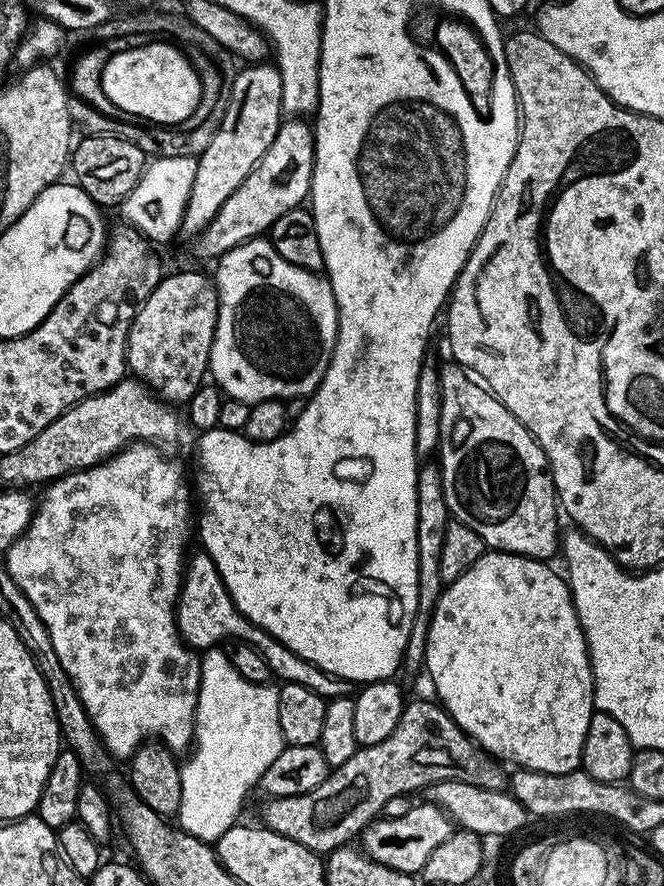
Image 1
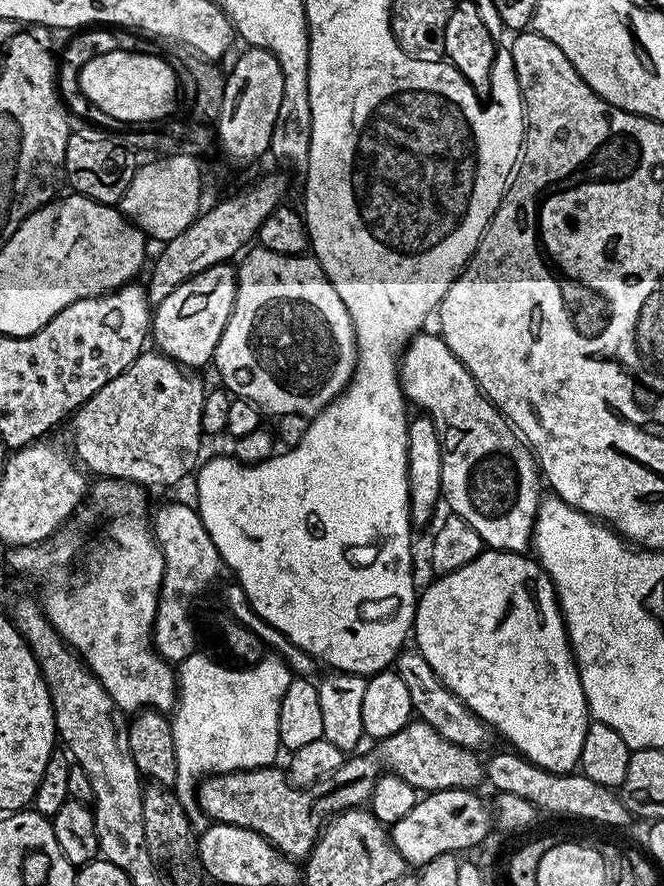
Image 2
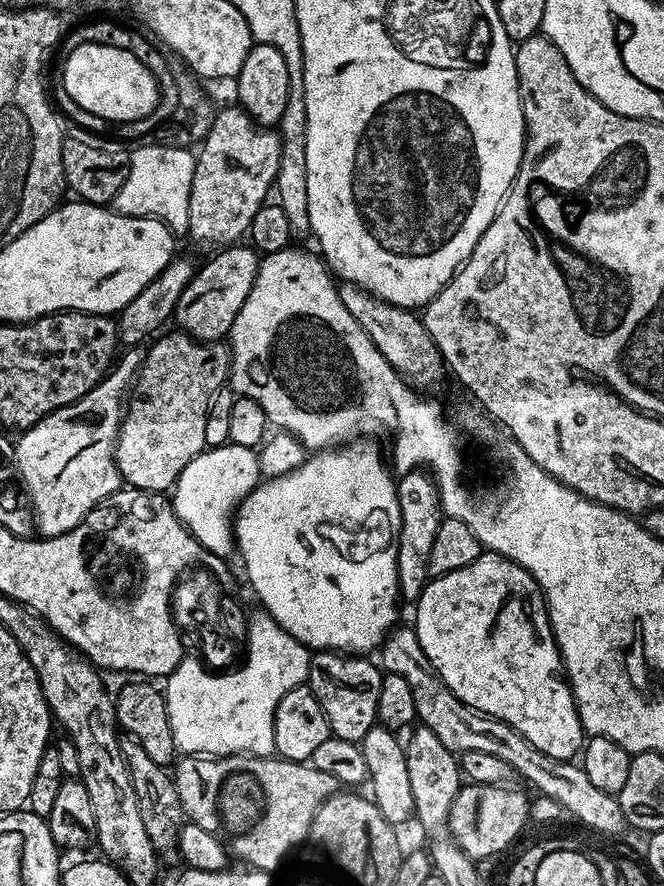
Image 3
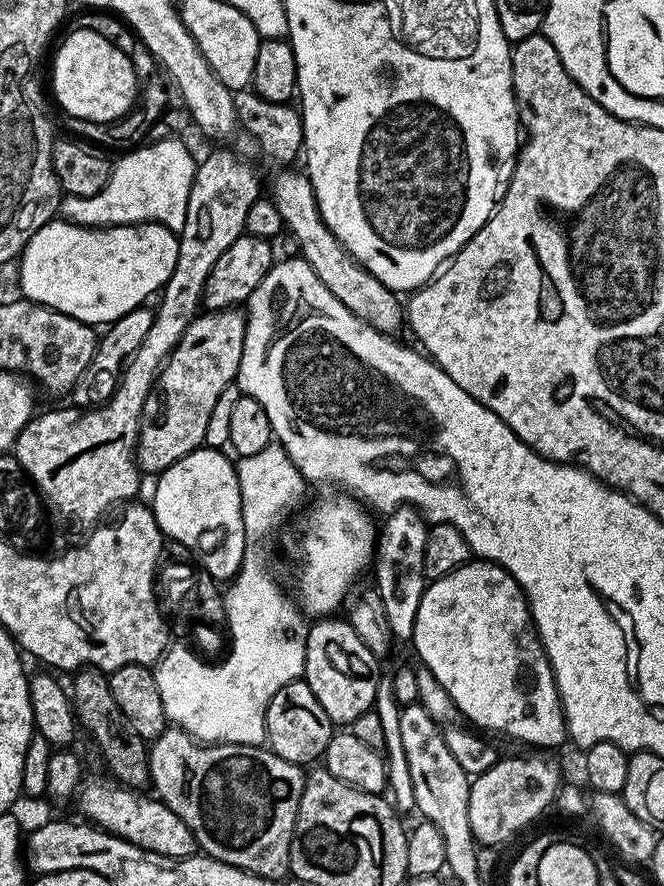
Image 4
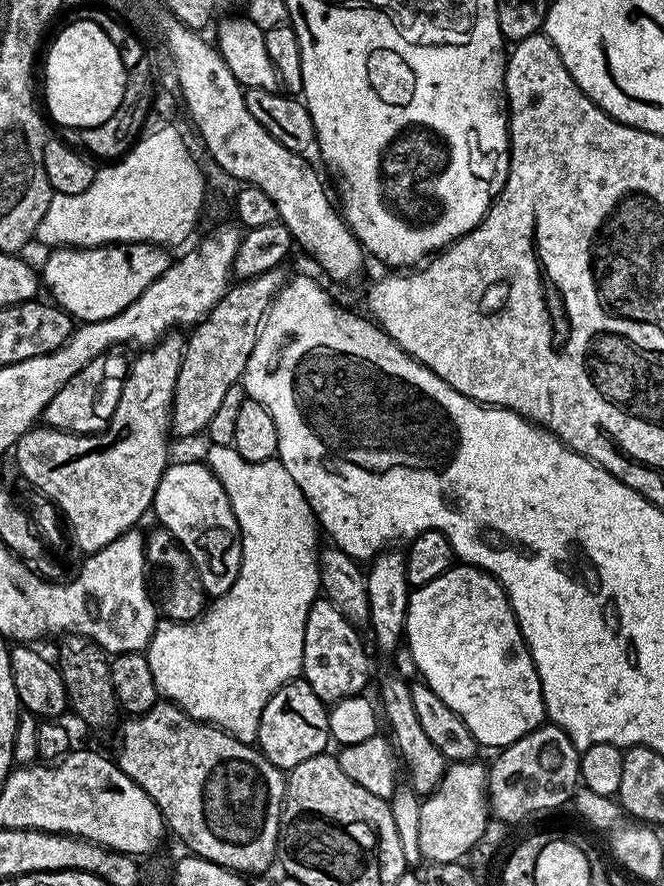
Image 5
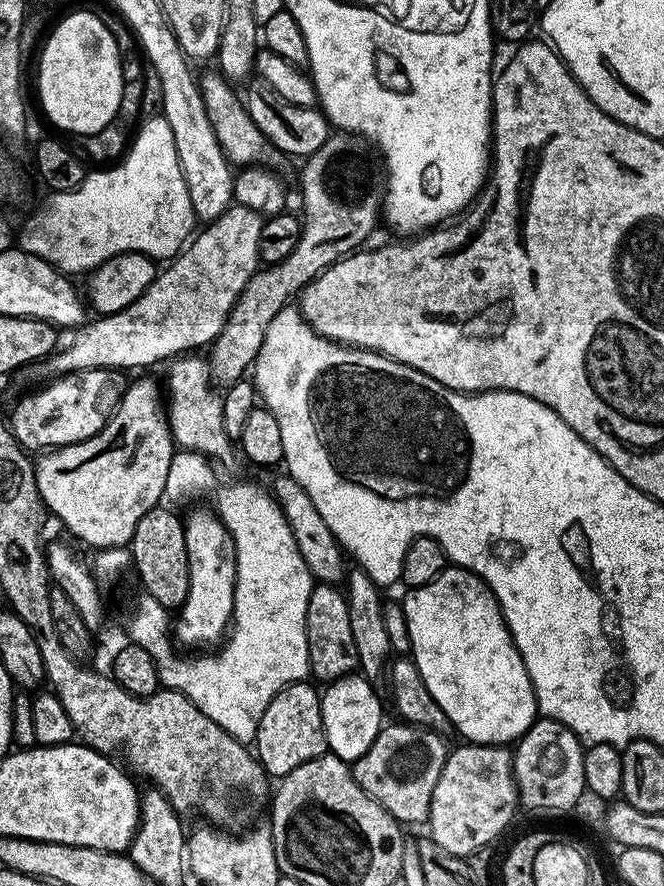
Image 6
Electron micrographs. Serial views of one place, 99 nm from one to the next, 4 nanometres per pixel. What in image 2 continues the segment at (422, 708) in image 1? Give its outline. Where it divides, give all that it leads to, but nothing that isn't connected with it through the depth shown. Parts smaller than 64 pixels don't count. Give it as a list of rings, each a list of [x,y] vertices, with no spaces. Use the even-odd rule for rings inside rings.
[[[416,718],[406,725],[398,734],[390,734],[390,738],[379,741],[373,752],[368,752],[365,756],[352,754],[345,759],[344,765],[334,774],[330,774],[317,784],[312,784],[308,788],[297,788],[289,782],[287,775],[283,771],[279,772],[279,767],[269,766],[267,768],[252,768],[249,772],[222,772],[209,775],[200,781],[198,785],[198,799],[200,808],[204,811],[209,821],[217,824],[229,824],[230,826],[242,826],[246,830],[254,830],[262,834],[272,843],[279,852],[285,856],[293,858],[307,857],[312,847],[316,845],[316,840],[320,837],[325,824],[336,815],[337,812],[346,812],[349,808],[359,808],[367,805],[372,799],[372,788],[376,784],[377,778],[387,770],[391,775],[401,776],[407,784],[427,794],[446,790],[447,788],[471,788],[479,789],[486,780],[486,764],[483,759],[476,757],[477,753],[470,748],[463,748],[462,745],[455,745],[442,738],[423,720]]]

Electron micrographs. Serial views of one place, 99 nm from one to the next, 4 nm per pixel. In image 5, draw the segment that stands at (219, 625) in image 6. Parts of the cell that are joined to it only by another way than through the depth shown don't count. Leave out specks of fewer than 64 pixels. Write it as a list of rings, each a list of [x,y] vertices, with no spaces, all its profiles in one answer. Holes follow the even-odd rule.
[[[204,462],[199,464],[169,463],[158,482],[154,516],[186,551],[202,578],[209,597],[224,596],[234,586],[240,573],[243,551],[240,548],[240,524],[235,520],[230,498],[222,482]]]

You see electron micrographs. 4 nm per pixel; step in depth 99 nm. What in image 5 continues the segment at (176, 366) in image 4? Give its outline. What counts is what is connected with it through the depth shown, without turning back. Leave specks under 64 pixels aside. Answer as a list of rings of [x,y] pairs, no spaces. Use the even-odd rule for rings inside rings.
[[[283,267],[271,268],[266,274],[258,274],[252,280],[233,283],[222,299],[208,311],[208,315],[189,331],[192,333],[187,333],[182,370],[178,370],[178,382],[172,399],[170,428],[175,435],[176,432],[180,436],[196,436],[199,432],[201,435],[207,429],[210,418],[214,418],[226,390],[241,383],[246,366],[250,362],[250,354],[254,350],[254,342],[258,338],[260,327],[264,325],[264,315],[268,313],[273,298],[286,283],[284,271]]]

